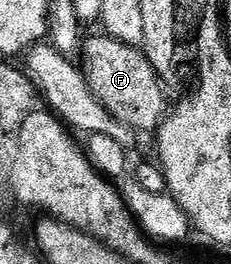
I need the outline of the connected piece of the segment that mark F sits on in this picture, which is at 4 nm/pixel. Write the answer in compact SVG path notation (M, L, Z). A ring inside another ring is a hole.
M108 35L93 38L86 36L83 41L85 57L84 75L89 89L99 104L135 131L156 130L167 116L165 89L148 56L138 46L119 42Z

